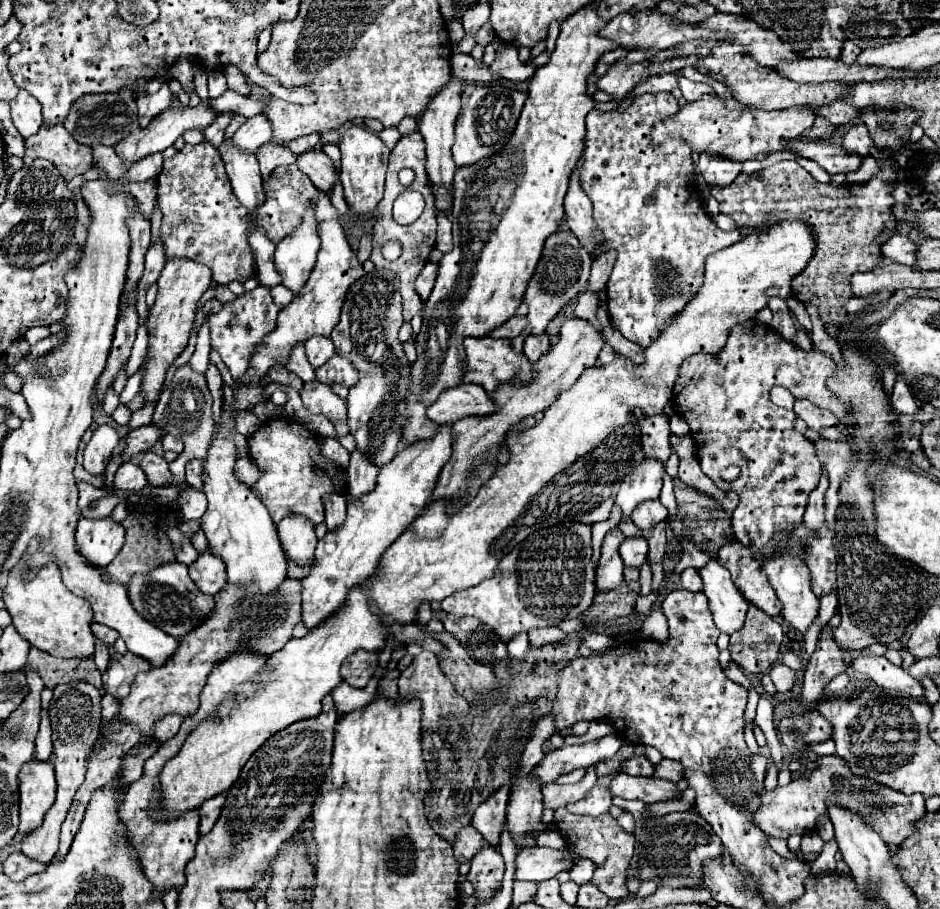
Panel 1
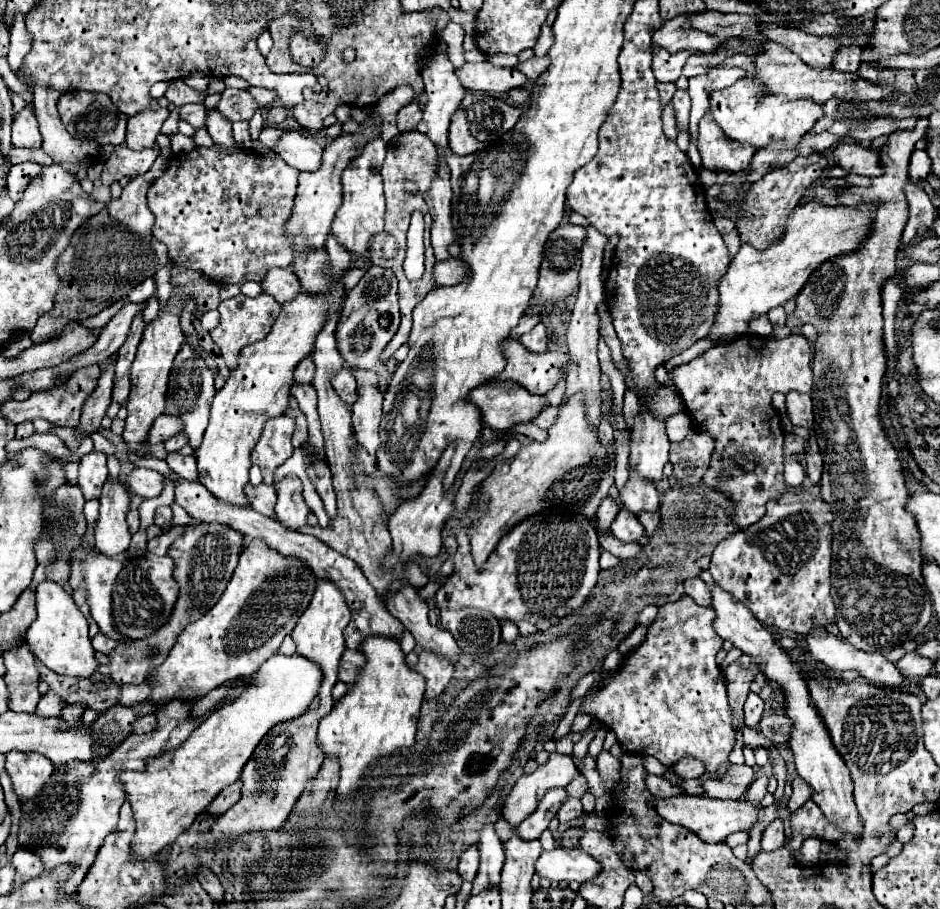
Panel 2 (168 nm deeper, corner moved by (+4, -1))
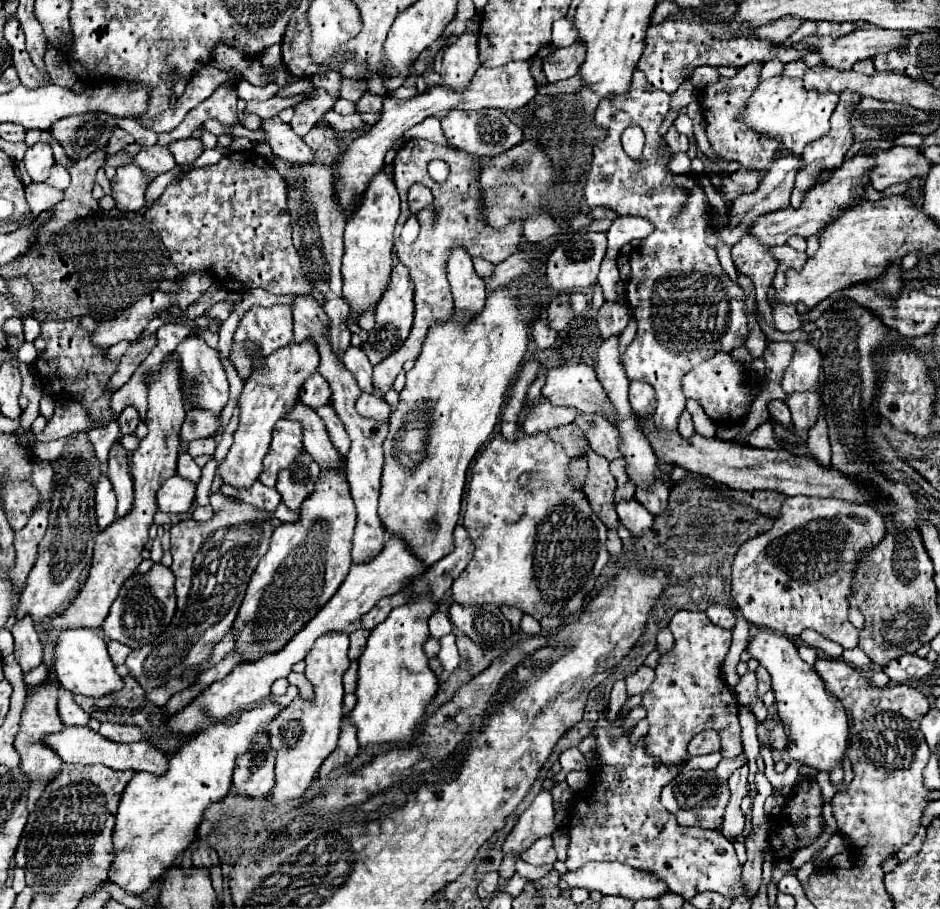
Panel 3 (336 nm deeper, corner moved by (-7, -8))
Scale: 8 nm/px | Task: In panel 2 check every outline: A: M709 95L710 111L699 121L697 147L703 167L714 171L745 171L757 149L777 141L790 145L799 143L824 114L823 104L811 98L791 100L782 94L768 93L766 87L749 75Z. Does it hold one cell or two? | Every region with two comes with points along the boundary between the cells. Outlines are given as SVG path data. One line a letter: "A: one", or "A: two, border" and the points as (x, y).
A: two, border (711, 111), (713, 120), (727, 137), (734, 141), (747, 142), (756, 149)

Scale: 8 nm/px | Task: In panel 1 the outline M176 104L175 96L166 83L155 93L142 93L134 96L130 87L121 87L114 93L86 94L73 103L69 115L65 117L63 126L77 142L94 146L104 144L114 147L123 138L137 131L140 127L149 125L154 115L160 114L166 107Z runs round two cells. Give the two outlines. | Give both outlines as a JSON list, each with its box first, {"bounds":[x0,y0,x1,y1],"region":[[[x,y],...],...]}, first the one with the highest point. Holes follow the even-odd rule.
[{"bounds":[136,83,176,127],"region":[[[166,83],[155,93],[142,93],[136,96],[139,127],[149,125],[154,115],[160,114],[166,107],[176,104],[175,96]]]},{"bounds":[63,87,140,147],"region":[[[121,87],[114,93],[86,94],[73,103],[63,126],[81,144],[90,147],[97,144],[114,147],[123,138],[140,129],[136,96],[130,87]]]}]

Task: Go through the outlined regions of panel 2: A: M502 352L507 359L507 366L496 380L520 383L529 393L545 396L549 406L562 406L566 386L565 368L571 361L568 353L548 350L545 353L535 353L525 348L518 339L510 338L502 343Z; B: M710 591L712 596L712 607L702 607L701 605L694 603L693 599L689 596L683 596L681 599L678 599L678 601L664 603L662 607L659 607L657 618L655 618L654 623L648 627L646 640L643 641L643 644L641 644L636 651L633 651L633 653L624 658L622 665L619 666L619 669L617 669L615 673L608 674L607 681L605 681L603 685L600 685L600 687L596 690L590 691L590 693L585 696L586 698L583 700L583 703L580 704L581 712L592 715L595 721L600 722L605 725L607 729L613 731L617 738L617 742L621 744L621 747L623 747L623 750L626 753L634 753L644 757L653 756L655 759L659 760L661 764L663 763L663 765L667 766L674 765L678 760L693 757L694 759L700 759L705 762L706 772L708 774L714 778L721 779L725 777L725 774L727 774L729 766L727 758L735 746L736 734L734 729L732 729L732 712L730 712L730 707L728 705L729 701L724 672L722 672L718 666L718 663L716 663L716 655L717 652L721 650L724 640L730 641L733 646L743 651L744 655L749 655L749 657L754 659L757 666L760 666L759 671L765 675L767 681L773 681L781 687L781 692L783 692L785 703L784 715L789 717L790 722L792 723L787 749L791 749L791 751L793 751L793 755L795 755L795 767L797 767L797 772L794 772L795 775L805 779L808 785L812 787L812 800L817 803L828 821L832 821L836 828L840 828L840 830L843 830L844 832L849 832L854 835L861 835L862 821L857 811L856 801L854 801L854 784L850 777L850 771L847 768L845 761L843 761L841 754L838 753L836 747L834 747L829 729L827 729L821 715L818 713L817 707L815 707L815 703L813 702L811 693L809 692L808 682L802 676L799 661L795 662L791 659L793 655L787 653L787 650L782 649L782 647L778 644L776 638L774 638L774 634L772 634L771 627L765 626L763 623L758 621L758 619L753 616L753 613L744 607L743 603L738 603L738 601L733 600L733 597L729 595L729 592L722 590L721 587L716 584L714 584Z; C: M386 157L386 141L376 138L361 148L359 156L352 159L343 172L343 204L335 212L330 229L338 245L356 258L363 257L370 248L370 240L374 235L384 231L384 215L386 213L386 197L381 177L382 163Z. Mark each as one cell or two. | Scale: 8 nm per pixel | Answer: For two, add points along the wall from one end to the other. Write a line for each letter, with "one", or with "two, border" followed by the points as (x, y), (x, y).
A: two, border (564, 372), (556, 384), (543, 395)
B: two, border (712, 607), (715, 613), (712, 626), (724, 639)
C: one

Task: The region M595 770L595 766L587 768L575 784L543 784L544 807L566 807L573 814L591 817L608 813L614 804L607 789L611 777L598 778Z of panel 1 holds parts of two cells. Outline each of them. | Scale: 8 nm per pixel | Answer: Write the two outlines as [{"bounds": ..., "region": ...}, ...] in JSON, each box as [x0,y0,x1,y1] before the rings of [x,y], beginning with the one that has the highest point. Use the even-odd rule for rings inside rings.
[{"bounds":[542,766,600,808],"region":[[[595,766],[587,768],[585,775],[582,775],[578,782],[572,784],[543,784],[542,795],[544,799],[544,807],[552,808],[566,807],[568,804],[580,801],[588,795],[591,789],[600,783],[600,778],[597,777]]]},{"bounds":[567,777,612,816],"region":[[[611,777],[600,778],[600,783],[594,789],[588,792],[582,800],[568,804],[567,810],[573,814],[583,816],[601,816],[609,812],[612,804],[612,796],[607,789],[607,784]]]}]

